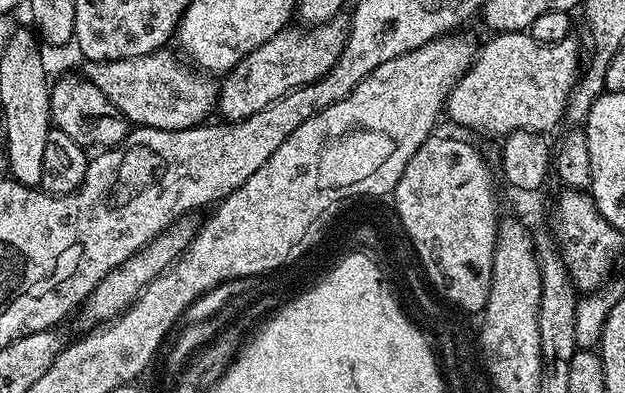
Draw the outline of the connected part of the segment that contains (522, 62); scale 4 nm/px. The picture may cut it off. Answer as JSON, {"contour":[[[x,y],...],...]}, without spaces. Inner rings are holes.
{"contour":[[[525,31],[498,33],[490,38],[485,46],[481,45],[476,50],[468,71],[451,90],[447,102],[447,117],[449,115],[455,124],[462,125],[465,129],[474,129],[477,133],[494,133],[497,139],[504,139],[517,129],[548,134],[548,129],[562,124],[567,99],[573,86],[577,84],[579,66],[583,61],[578,38],[576,41],[576,36],[571,35],[559,43],[539,43]]]}

